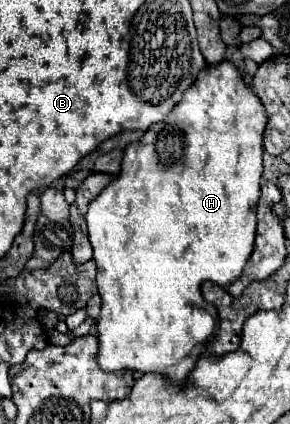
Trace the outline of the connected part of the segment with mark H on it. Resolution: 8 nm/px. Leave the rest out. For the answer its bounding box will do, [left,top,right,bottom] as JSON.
[86,61,266,387]

